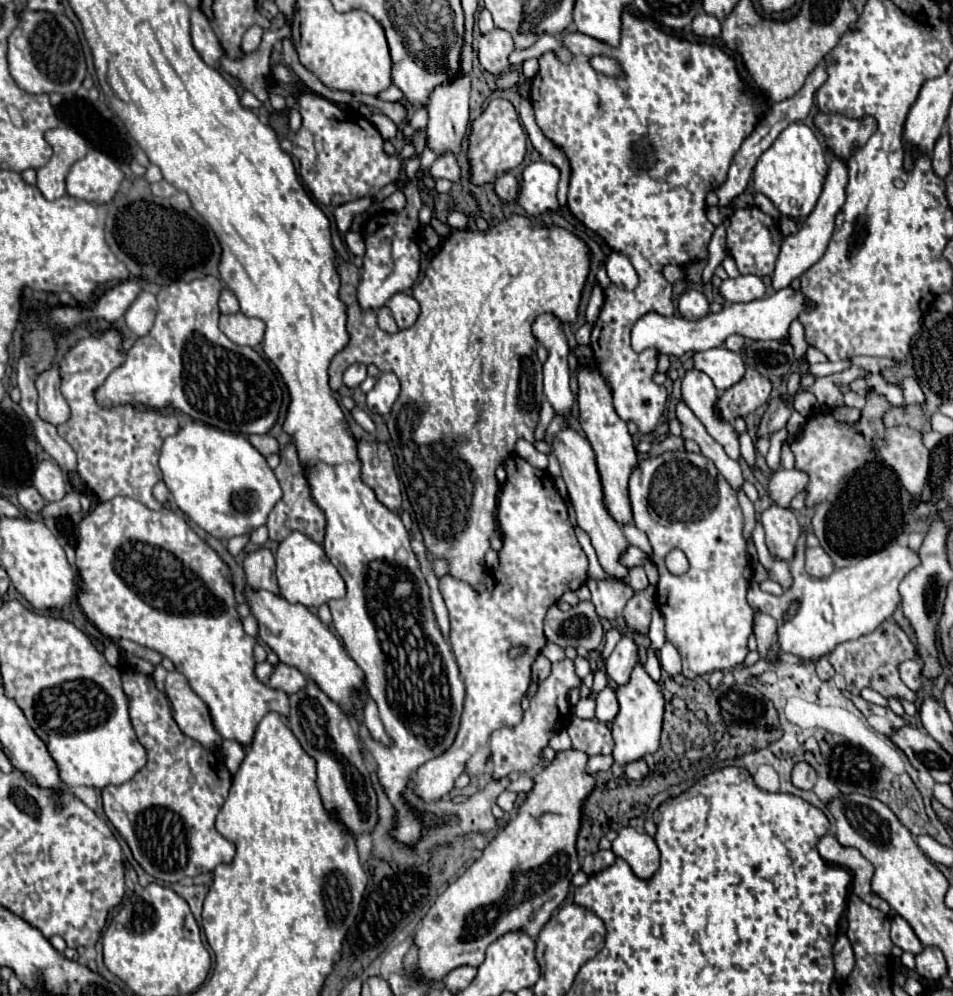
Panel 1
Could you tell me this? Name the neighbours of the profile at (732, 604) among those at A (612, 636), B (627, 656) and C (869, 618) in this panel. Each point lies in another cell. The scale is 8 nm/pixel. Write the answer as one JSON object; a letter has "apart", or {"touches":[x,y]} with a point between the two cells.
{"A":"apart","B":"apart","C":{"touches":[746,597]}}

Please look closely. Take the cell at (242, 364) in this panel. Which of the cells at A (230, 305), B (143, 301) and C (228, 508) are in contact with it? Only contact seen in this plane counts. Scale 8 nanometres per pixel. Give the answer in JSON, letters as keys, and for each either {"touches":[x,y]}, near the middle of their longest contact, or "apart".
{"A":{"touches":[218,301]},"B":{"touches":[154,319]},"C":{"touches":[216,427]}}

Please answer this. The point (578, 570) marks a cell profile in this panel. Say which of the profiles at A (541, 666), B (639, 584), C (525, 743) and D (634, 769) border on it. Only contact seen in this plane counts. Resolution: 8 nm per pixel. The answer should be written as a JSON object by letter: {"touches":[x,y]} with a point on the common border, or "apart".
{"A":{"touches":[532,665]},"B":"apart","C":{"touches":[504,727]},"D":"apart"}

